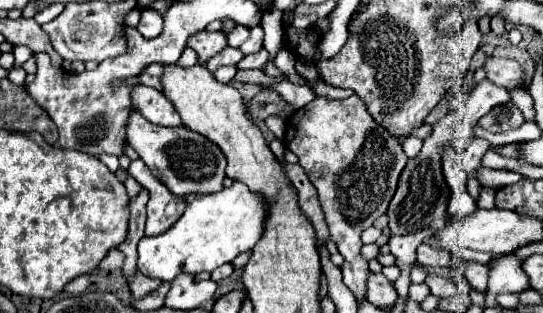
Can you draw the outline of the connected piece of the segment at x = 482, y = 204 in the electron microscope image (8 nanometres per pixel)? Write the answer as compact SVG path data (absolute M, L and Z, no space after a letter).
M482 187L480 191L480 197L478 197L478 203L476 203L480 209L488 209L488 207L494 207L494 189L490 187Z

